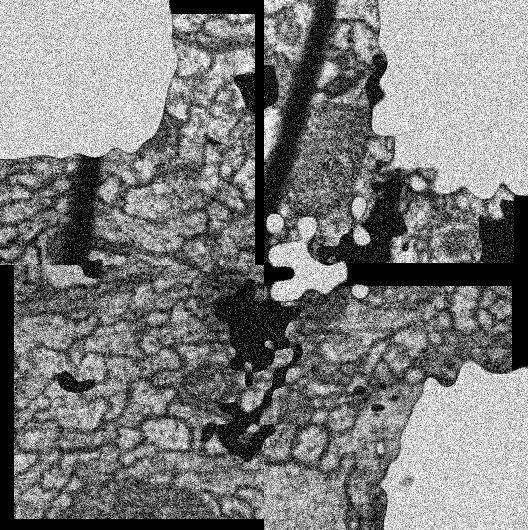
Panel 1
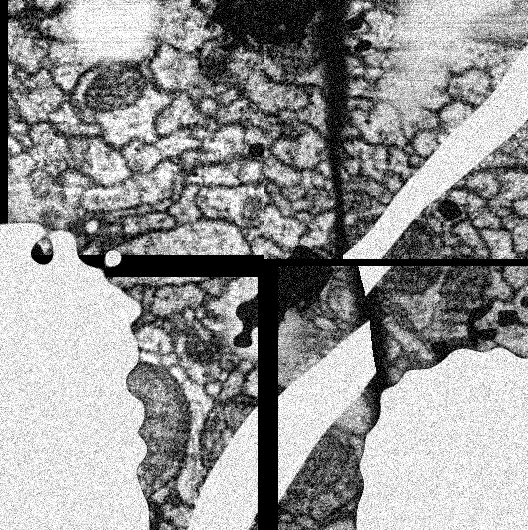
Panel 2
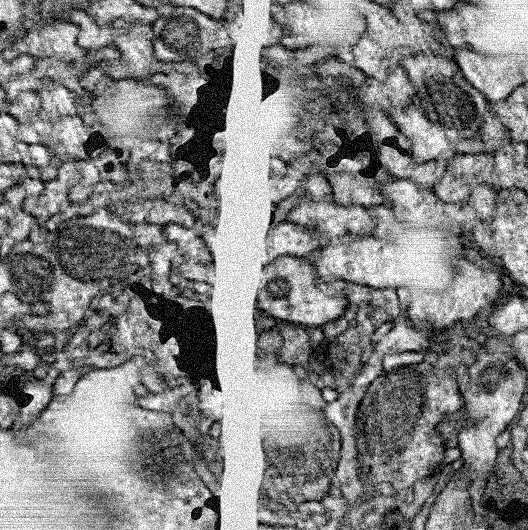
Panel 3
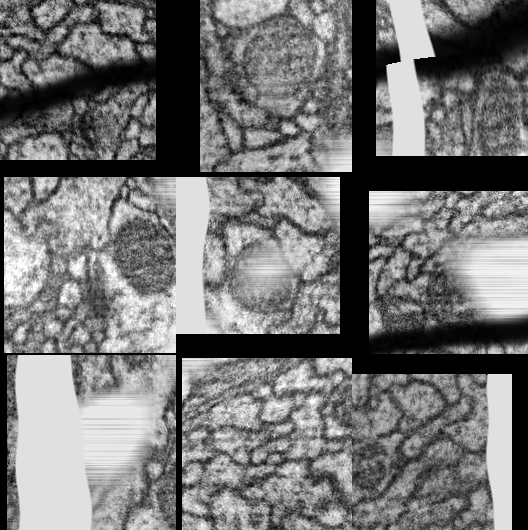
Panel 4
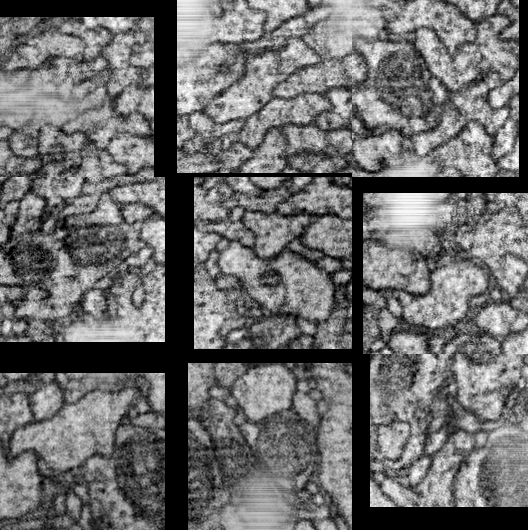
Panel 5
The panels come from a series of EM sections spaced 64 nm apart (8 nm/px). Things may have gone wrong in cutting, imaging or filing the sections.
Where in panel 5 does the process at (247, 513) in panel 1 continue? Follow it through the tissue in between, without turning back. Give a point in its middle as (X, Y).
(133, 213)

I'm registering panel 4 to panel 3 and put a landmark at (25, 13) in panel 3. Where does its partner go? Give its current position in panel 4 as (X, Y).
(215, 389)

